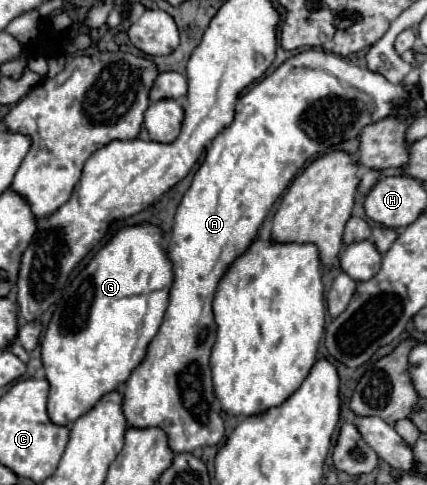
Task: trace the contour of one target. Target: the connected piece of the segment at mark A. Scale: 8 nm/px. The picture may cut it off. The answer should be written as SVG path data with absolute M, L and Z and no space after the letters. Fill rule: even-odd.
M311 49L287 59L271 75L257 81L251 91L239 97L235 119L211 141L205 161L201 163L191 187L177 207L173 235L167 247L175 271L169 307L157 335L147 347L143 361L133 369L123 387L123 415L129 427L161 427L167 431L169 445L175 453L191 453L195 449L213 447L223 441L225 427L219 415L221 407L213 393L209 369L209 355L215 345L217 327L211 313L211 301L219 279L223 277L229 263L255 239L265 215L273 207L275 199L287 189L297 171L301 171L305 163L317 155L337 147L341 141L357 137L365 125L393 115L393 101L401 99L403 95L403 85L393 85L383 75L350 64L346 58L337 54Z

